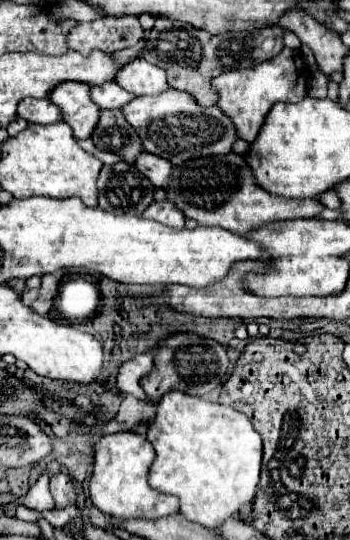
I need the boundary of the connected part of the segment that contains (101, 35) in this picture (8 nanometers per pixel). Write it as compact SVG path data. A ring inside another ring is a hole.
M101 17L91 23L81 23L71 29L67 45L73 51L87 55L91 49L115 53L125 47L133 47L143 37L143 29L137 17Z

